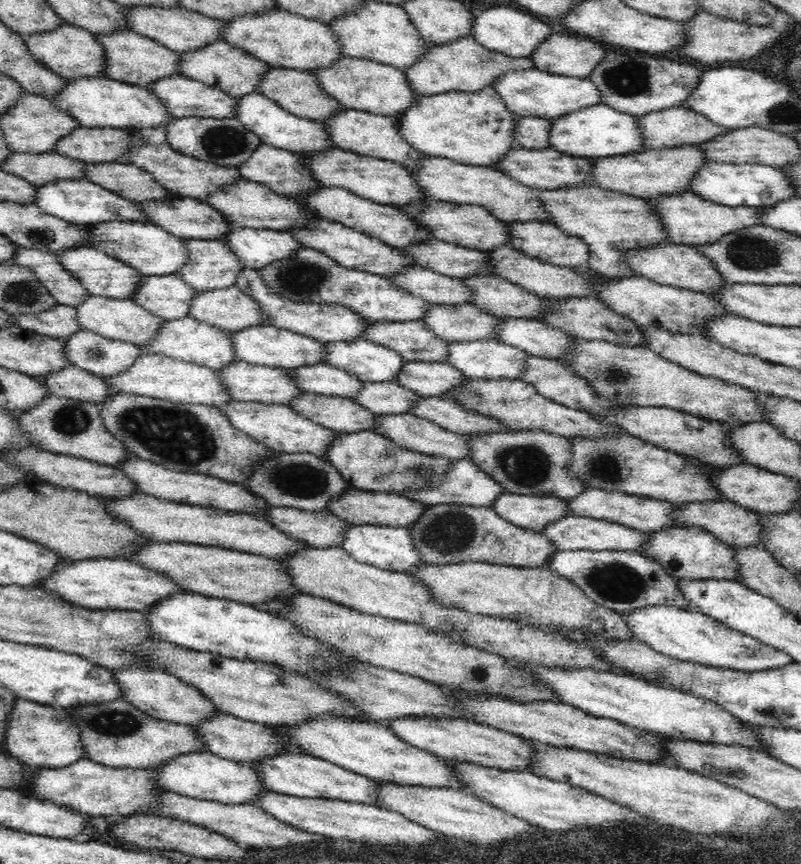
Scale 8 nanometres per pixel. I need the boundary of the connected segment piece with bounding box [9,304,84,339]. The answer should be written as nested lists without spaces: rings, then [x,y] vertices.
[[[63,304],[34,314],[9,313],[13,322],[20,328],[56,339],[67,339],[80,329],[84,329],[76,322],[76,315],[75,307]]]

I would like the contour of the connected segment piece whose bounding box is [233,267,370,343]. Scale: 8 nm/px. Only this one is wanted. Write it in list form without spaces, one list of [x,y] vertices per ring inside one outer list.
[[[246,267],[240,271],[233,286],[239,288],[246,296],[253,298],[259,304],[268,325],[286,329],[294,334],[309,336],[320,342],[329,343],[363,338],[363,334],[370,324],[359,314],[352,312],[351,308],[346,308],[341,304],[314,304],[313,302],[312,304],[298,304],[282,298],[265,285],[263,278],[257,273],[257,269]]]

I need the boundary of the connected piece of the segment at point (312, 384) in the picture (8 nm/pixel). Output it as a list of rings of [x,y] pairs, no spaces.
[[[322,363],[302,365],[294,370],[284,369],[284,373],[296,383],[298,389],[326,396],[353,399],[366,386],[364,381],[360,381],[352,374]]]

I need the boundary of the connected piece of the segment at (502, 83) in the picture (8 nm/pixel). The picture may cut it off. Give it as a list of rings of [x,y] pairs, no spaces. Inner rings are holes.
[[[536,68],[505,72],[494,79],[491,87],[495,90],[495,94],[503,98],[502,102],[510,112],[516,112],[522,117],[551,119],[565,115],[574,109],[603,103],[598,89],[587,78],[562,76]]]

